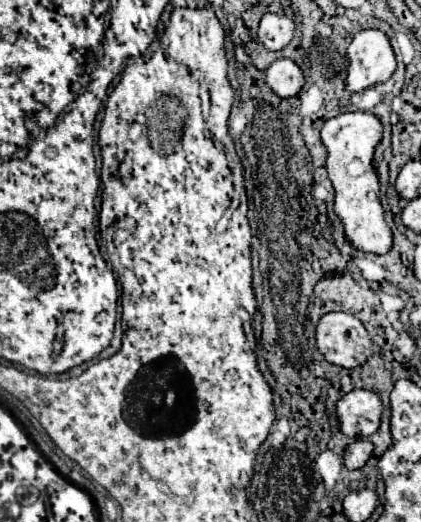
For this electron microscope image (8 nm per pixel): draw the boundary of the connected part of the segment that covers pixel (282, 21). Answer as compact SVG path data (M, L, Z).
M266 13L260 19L260 29L258 29L258 37L262 41L262 45L270 51L280 51L284 49L292 37L294 37L294 19L288 15L278 15L278 13Z

